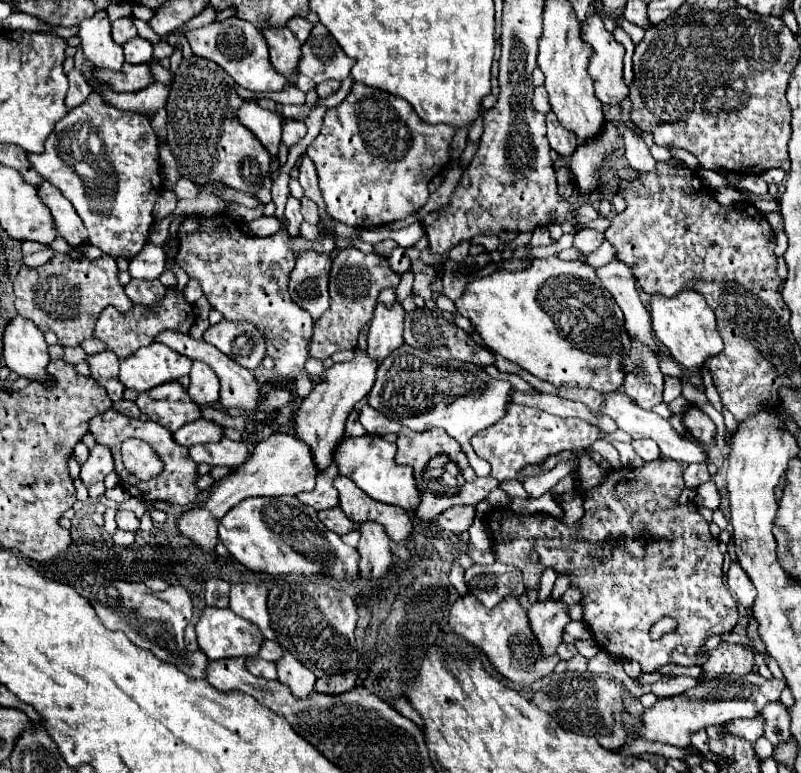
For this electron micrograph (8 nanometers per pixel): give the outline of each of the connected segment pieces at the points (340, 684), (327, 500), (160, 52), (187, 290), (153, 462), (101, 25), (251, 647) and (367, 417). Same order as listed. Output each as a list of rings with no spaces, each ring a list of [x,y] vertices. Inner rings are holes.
[[[355,672],[335,674],[335,676],[325,676],[325,678],[317,680],[315,690],[323,692],[323,694],[341,694],[341,692],[349,692],[351,688],[355,688],[355,682],[357,682]]]
[[[331,462],[331,466],[327,470],[317,474],[317,486],[311,492],[299,492],[297,498],[315,510],[329,510],[329,508],[339,506],[339,498],[337,498],[335,486],[333,486],[333,478],[337,474],[339,474],[337,464]]]
[[[160,41],[153,45],[153,56],[160,61],[163,58],[169,58],[174,51],[174,47],[164,41]]]
[[[191,278],[191,280],[187,282],[187,286],[183,288],[183,296],[185,296],[185,300],[191,302],[191,304],[197,302],[197,300],[203,296],[203,292],[201,292],[201,288],[199,288],[199,282]]]
[[[125,440],[121,454],[123,454],[125,468],[133,476],[139,476],[143,480],[151,480],[151,476],[157,476],[163,468],[163,464],[159,464],[159,458],[155,456],[153,448],[149,444],[145,444],[143,440]]]
[[[97,12],[93,18],[87,18],[80,24],[79,38],[81,38],[81,48],[85,52],[85,58],[95,66],[95,68],[105,68],[119,72],[123,66],[123,50],[119,44],[111,40],[111,22],[107,20],[107,12]]]
[[[207,606],[203,610],[203,616],[197,622],[195,630],[197,630],[199,648],[209,656],[209,660],[257,656],[259,650],[261,650],[261,644],[265,642],[265,636],[261,634],[261,630],[255,624],[251,624],[249,620],[245,620],[241,616],[235,616],[235,612],[231,612],[231,608]]]
[[[367,404],[361,408],[359,422],[369,434],[389,434],[389,432],[399,432],[401,424],[395,424],[393,420],[387,420],[381,412],[375,412],[373,408],[367,408]]]

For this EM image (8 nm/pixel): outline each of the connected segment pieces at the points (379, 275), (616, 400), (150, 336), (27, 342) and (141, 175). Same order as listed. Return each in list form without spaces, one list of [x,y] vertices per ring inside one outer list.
[[[357,248],[341,250],[331,266],[329,274],[329,294],[331,308],[315,322],[315,332],[311,340],[311,356],[319,360],[327,360],[337,350],[355,350],[357,336],[361,328],[371,320],[377,296],[385,288],[395,288],[399,284],[399,276],[389,268],[387,258],[379,254],[363,254]]]
[[[617,390],[615,392],[607,392],[603,396],[605,396],[605,400],[603,400],[603,414],[613,418],[617,428],[627,432],[631,438],[651,438],[651,440],[655,440],[659,450],[661,450],[661,454],[665,458],[671,458],[671,460],[677,460],[677,462],[687,462],[687,464],[691,464],[691,462],[705,462],[707,454],[705,454],[703,446],[695,444],[695,442],[691,442],[691,440],[687,440],[683,436],[679,436],[673,430],[673,426],[667,420],[663,420],[661,416],[657,416],[655,412],[647,412],[647,410],[639,408],[625,394],[621,394]]]
[[[167,288],[167,294],[157,300],[151,308],[147,306],[139,306],[133,304],[133,308],[129,312],[117,312],[115,308],[107,306],[101,310],[99,320],[95,324],[95,332],[93,338],[99,338],[105,344],[107,352],[113,352],[119,360],[125,360],[127,356],[135,354],[137,348],[149,346],[157,334],[161,334],[163,330],[179,330],[183,334],[189,332],[189,328],[195,322],[195,310],[191,304],[187,304],[181,296],[181,292],[177,288]]]
[[[19,314],[3,332],[3,358],[15,374],[47,384],[47,388],[53,384],[47,374],[49,354],[43,332],[31,320]]]
[[[91,94],[81,106],[69,110],[55,126],[55,130],[45,140],[45,150],[41,154],[27,154],[31,166],[53,184],[63,196],[75,206],[87,232],[89,244],[101,248],[109,256],[131,258],[139,248],[143,248],[149,230],[155,222],[153,206],[163,190],[161,166],[159,166],[159,146],[147,116],[135,116],[131,112],[119,112],[117,108],[107,108],[99,96]]]

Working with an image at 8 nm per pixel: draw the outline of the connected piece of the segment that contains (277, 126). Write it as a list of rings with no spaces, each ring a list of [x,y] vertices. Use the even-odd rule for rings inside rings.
[[[243,102],[239,112],[239,122],[251,130],[259,142],[269,150],[271,156],[277,156],[281,144],[281,116],[269,110],[259,108],[257,102]]]

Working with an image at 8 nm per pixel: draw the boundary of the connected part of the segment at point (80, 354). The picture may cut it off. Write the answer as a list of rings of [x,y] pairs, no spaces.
[[[65,346],[63,348],[63,362],[69,362],[69,364],[77,364],[77,362],[81,362],[83,358],[85,358],[87,354],[79,348],[79,346]]]

